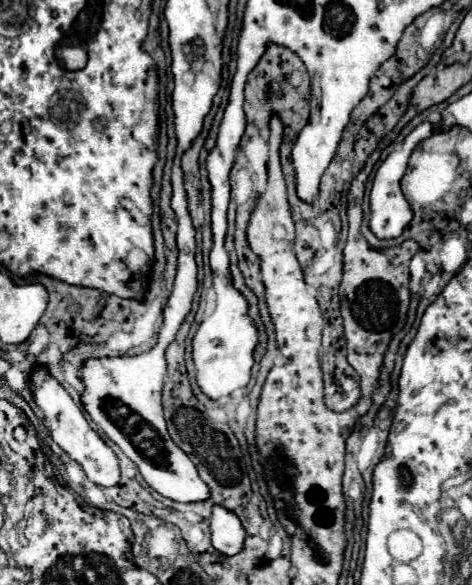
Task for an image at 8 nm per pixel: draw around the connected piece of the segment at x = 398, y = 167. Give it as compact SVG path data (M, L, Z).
M421 122L421 124L415 126L415 128L411 130L411 134L403 140L401 152L391 152L391 154L383 160L381 172L379 172L379 176L375 176L373 186L371 186L371 196L369 196L369 208L371 208L369 228L371 228L371 232L373 232L377 238L397 238L397 236L401 236L403 228L411 222L413 212L411 212L411 208L409 208L409 204L407 204L407 200L405 200L405 196L403 196L403 192L401 192L399 182L401 182L401 178L403 178L403 174L405 174L405 170L407 170L407 160L409 160L413 148L415 148L421 140L429 138L429 134L431 134L433 130L437 130L433 124Z

